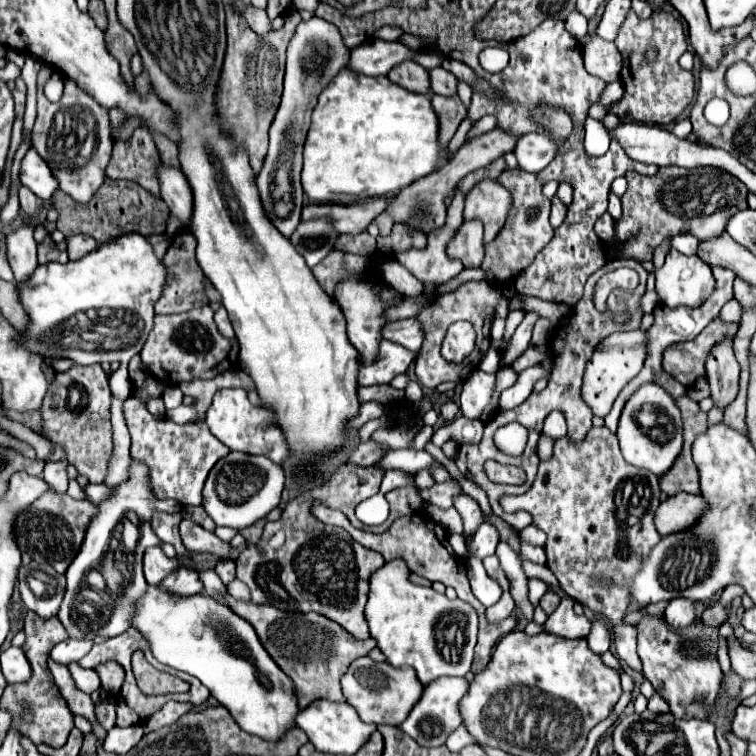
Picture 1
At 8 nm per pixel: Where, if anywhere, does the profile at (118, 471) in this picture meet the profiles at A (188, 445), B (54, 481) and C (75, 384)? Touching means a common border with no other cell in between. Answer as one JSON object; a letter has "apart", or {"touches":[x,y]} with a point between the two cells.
{"A":{"touches":[127,429]},"B":"apart","C":{"touches":[112,439]}}

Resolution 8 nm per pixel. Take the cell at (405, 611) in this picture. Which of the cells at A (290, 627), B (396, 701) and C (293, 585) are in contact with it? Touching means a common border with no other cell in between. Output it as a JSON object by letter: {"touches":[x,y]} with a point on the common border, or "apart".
{"A":{"touches":[374,640]},"B":{"touches":[411,667]},"C":{"touches":[369,580]}}

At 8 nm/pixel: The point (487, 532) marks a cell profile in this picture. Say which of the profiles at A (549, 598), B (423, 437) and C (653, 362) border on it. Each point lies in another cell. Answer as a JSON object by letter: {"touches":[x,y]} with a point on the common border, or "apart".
{"A":"apart","B":"apart","C":"apart"}

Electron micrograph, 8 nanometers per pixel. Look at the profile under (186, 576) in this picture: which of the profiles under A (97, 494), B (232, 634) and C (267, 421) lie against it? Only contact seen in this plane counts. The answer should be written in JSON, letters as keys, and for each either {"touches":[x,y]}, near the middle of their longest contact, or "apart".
{"A":"apart","B":{"touches":[178,593]},"C":"apart"}

